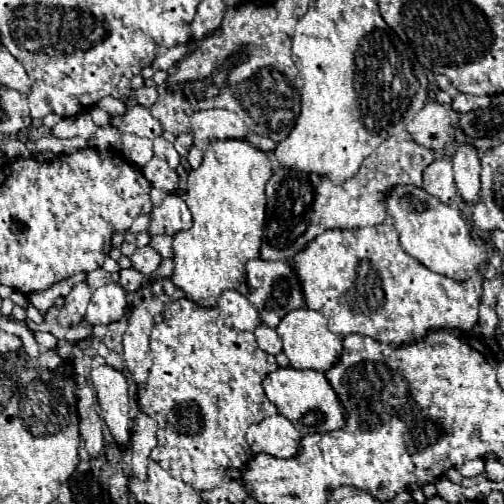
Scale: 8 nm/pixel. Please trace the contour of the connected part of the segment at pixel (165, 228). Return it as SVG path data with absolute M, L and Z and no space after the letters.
M169 193L161 205L153 207L151 211L151 235L157 235L157 233L167 233L167 235L173 235L177 231L183 231L183 229L189 229L193 225L193 219L191 219L191 213L185 205L185 201L181 199L179 193Z

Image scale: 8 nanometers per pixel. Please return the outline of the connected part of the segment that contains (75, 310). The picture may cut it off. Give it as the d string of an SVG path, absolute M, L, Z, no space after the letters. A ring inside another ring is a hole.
M79 283L71 289L71 293L65 297L65 305L61 307L61 323L81 323L85 319L85 311L91 299L91 285L89 283Z

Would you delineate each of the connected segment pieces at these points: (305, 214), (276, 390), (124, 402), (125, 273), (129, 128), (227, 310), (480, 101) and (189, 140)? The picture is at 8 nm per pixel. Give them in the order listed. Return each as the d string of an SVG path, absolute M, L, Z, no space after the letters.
M405 131L385 139L373 155L369 155L361 171L347 181L333 181L331 177L319 173L303 173L291 167L277 167L267 185L267 217L263 227L263 259L293 261L293 257L303 251L317 235L329 229L357 229L367 225L379 225L387 219L381 207L385 195L397 185L421 185L423 169L435 159L433 151L417 145Z
M279 367L277 371L269 373L269 377L265 377L263 389L265 389L269 401L273 401L279 407L279 411L303 435L309 435L309 433L327 433L327 431L341 429L345 425L345 413L343 413L339 395L333 391L325 371Z
M107 365L91 371L91 381L97 391L97 401L103 421L119 449L125 449L131 438L132 422L129 417L129 387L124 373Z
M133 267L121 269L121 271L119 271L119 283L123 285L123 289L125 289L127 293L131 293L131 291L135 291L135 289L143 283L143 273L137 271L137 269L133 269Z
M133 105L121 115L121 125L119 131L123 133L135 133L139 137L155 139L161 135L161 125L159 121L151 115L151 111L143 105Z
M227 289L219 297L219 303L221 303L221 317L233 329L255 331L255 327L261 323L257 307L249 301L249 297L239 293L237 289Z
M459 95L453 103L451 103L451 109L455 113L469 113L473 109L481 109L487 105L487 99L485 97L473 97L473 95Z
M183 133L183 135L177 135L177 139L175 139L175 149L177 149L177 153L181 155L181 157L187 157L187 153L189 153L189 149L191 149L191 145L193 145L193 137L191 137L191 133Z

